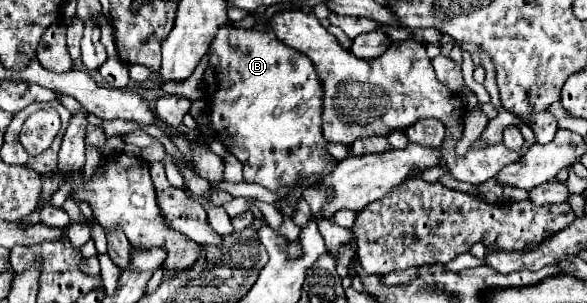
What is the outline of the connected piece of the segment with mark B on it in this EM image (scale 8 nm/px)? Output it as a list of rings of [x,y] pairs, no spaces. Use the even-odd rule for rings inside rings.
[[[223,24],[213,42],[209,44],[209,64],[203,74],[206,97],[211,97],[213,113],[210,123],[217,138],[225,142],[227,150],[237,156],[245,168],[243,178],[247,182],[257,182],[271,192],[279,192],[287,188],[287,196],[283,196],[283,226],[277,233],[289,240],[289,256],[299,256],[301,248],[297,244],[299,226],[293,224],[291,212],[299,200],[303,200],[303,180],[315,176],[317,182],[323,182],[327,174],[333,172],[337,160],[327,152],[327,140],[323,140],[321,120],[323,120],[323,88],[319,84],[319,74],[315,72],[315,64],[307,60],[301,52],[287,48],[275,40],[275,32],[261,32],[253,28],[239,28],[233,24]]]

